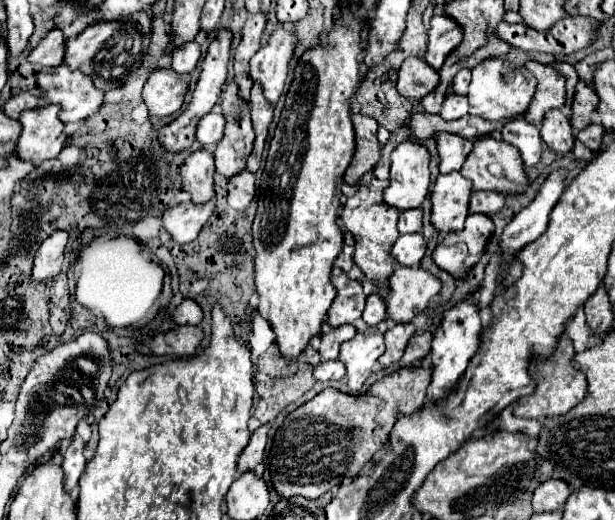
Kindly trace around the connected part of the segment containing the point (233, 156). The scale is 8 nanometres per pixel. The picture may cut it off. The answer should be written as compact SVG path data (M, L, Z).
M228 82L222 92L222 110L226 118L226 132L222 142L218 142L216 156L216 172L224 178L232 178L246 168L246 160L252 152L254 130L250 122L250 108L238 96L238 88L234 82Z

